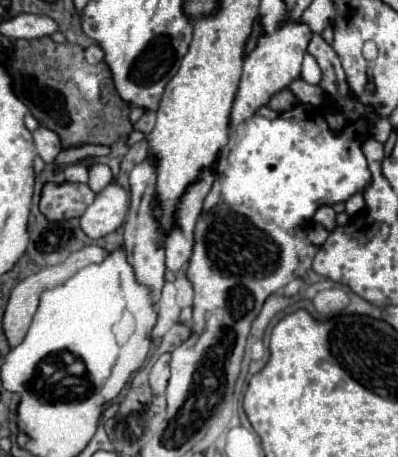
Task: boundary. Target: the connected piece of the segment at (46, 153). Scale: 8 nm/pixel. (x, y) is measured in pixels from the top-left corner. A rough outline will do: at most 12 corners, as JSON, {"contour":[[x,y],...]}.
{"contour":[[39,126],[33,132],[37,154],[53,162],[61,140],[53,130]]}

